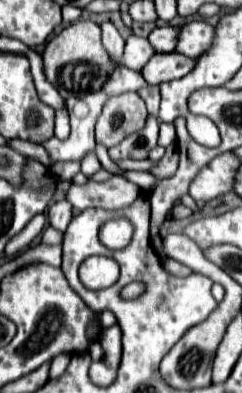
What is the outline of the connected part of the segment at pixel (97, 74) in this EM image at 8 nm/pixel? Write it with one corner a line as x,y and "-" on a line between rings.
83,19
71,23
47,43
43,51
43,65
47,81
59,91
63,99
83,97
85,93
99,91
109,81
109,75
115,71
115,63
111,61
107,49
101,43
99,25

